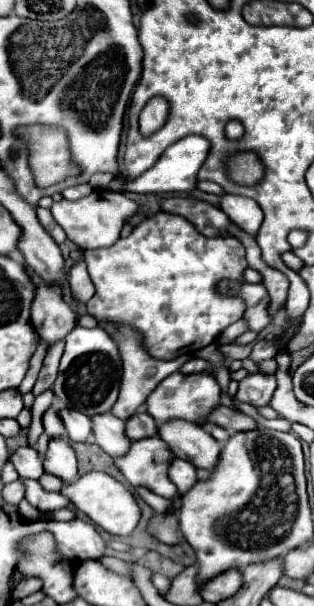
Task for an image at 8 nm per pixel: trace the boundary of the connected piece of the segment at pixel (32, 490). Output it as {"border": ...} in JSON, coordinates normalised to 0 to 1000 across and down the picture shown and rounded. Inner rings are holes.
{"border":[[[61,790],[61,794],[80,804],[80,823],[124,843],[182,843],[182,840],[201,840],[220,833],[220,823],[207,817],[137,810],[137,807],[124,807],[118,794],[99,794],[99,790]]]}

